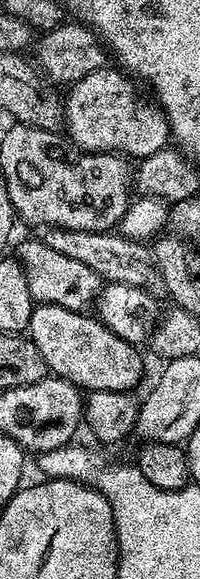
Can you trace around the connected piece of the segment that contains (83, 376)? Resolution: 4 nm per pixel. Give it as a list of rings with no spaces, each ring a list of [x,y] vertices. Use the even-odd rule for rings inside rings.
[[[52,304],[32,307],[29,335],[37,350],[41,350],[41,358],[45,358],[48,369],[59,378],[78,385],[80,389],[92,392],[130,392],[138,389],[139,379],[143,376],[140,349],[117,338],[113,330],[106,328],[86,311],[74,312]]]

